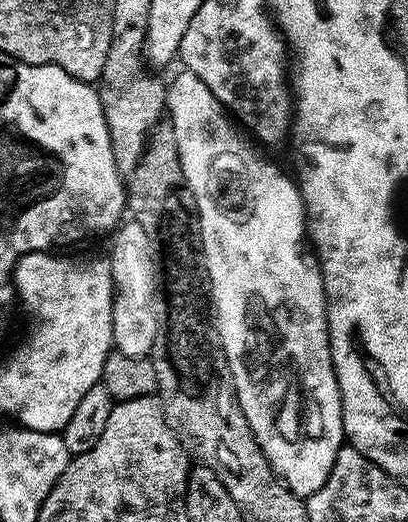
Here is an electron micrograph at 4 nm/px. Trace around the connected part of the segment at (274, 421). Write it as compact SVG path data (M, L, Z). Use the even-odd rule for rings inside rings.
M183 68L174 78L169 78L166 103L168 106L168 119L173 123L176 131L176 147L180 147L182 177L192 191L194 202L198 208L204 263L208 267L208 279L210 280L212 317L218 327L220 343L224 347L224 355L230 368L230 380L234 387L234 393L244 411L244 419L248 419L248 427L252 431L256 443L260 443L260 451L264 451L268 463L274 468L275 475L297 497L308 498L316 491L320 491L320 487L324 487L324 483L334 466L336 455L344 447L344 434L342 432L342 396L338 390L338 380L334 374L334 364L330 358L326 292L324 291L322 271L318 267L318 262L308 252L308 226L301 188L296 184L295 178L293 181L280 166L273 165L261 153L263 150L243 132L239 122L218 102L216 95L212 95L212 91L208 91L208 87L201 81L200 75L192 75L192 71Z

